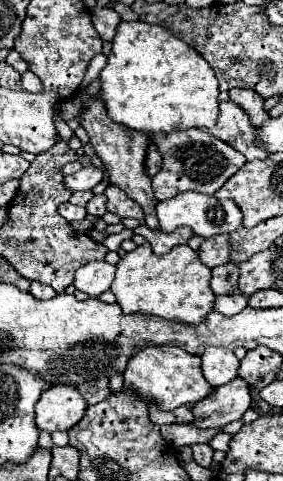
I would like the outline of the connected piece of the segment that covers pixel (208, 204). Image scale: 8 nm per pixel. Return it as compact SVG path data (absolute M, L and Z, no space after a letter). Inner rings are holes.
M185 191L173 199L159 201L157 217L159 217L161 229L167 233L175 231L181 225L187 225L193 229L195 235L205 237L205 239L211 235L217 235L217 233L233 233L235 229L239 229L239 225L243 221L241 209L231 199L215 199L213 195L203 195L203 193L195 193L195 191L189 191L189 193Z

